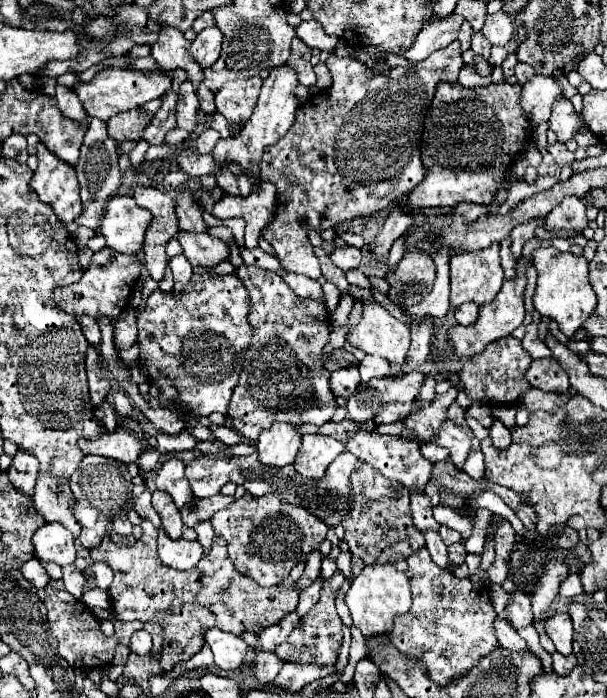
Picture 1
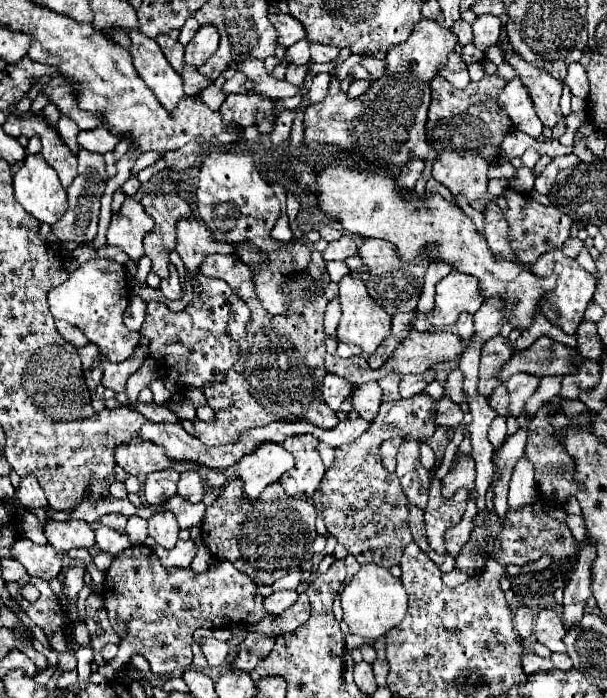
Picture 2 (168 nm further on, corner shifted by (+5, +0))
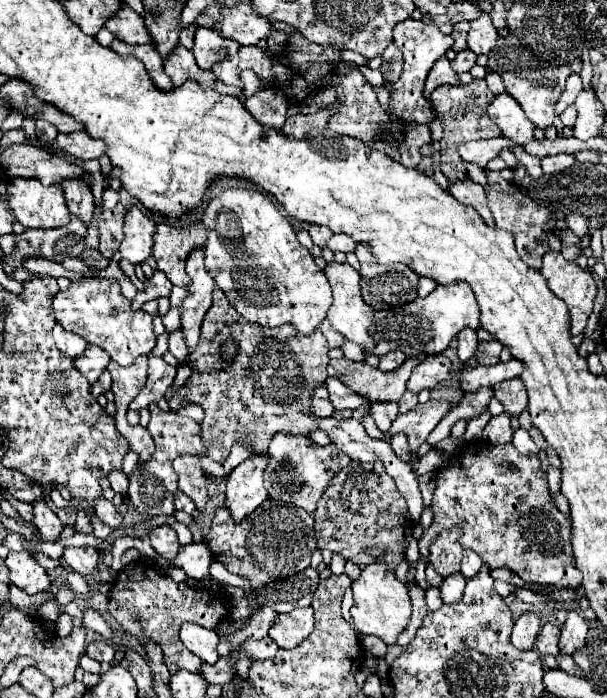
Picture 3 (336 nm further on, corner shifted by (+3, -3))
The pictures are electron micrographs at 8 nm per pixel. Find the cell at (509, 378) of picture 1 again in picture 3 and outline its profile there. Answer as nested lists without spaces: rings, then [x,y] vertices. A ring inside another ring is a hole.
[[[493,340],[493,342],[479,342],[479,348],[477,348],[475,356],[477,356],[479,364],[493,366],[493,364],[499,362],[501,350],[503,350],[503,344],[497,342],[497,340]]]

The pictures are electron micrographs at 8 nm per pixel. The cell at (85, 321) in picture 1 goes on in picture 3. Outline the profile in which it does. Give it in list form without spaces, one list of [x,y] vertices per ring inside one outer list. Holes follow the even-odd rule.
[[[55,324],[55,328],[53,328],[53,338],[55,338],[55,342],[57,342],[57,348],[59,348],[63,354],[71,356],[71,358],[77,358],[77,356],[87,348],[87,342],[85,342],[79,334],[67,332],[67,330],[61,328],[59,324]]]

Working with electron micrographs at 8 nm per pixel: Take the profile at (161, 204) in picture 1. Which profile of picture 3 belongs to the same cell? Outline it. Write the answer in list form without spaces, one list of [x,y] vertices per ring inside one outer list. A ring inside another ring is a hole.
[[[157,222],[157,234],[155,234],[155,244],[153,244],[153,256],[157,260],[157,270],[165,272],[165,276],[175,284],[175,286],[187,286],[189,276],[185,274],[185,258],[193,248],[201,248],[207,242],[207,230],[203,222],[193,222],[187,226],[175,226],[169,222]]]

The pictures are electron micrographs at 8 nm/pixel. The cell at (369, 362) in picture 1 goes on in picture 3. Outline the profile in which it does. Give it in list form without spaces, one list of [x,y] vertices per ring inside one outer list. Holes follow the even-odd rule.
[[[393,350],[393,352],[387,352],[385,356],[379,358],[379,370],[395,370],[399,368],[399,364],[403,364],[407,360],[407,356],[401,352],[401,350]]]

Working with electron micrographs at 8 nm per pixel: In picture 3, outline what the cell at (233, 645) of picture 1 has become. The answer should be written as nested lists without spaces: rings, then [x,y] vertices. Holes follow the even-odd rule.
[[[185,622],[181,626],[179,638],[203,662],[207,662],[207,664],[215,664],[217,662],[217,658],[219,658],[219,654],[217,654],[219,638],[217,638],[217,634],[213,630],[205,630],[205,628],[197,626],[197,624]]]

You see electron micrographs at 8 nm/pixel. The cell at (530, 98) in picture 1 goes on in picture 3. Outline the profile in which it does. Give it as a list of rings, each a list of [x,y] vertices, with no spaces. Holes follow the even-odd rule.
[[[507,92],[495,96],[495,100],[487,108],[487,114],[501,128],[503,136],[517,142],[519,146],[523,146],[535,138],[533,136],[535,124],[525,116],[523,108]]]

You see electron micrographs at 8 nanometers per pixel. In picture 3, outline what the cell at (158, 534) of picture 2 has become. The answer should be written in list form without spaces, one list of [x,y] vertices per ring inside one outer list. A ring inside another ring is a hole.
[[[159,526],[159,528],[153,528],[151,534],[149,534],[149,540],[151,540],[151,546],[155,548],[155,552],[163,558],[175,558],[177,552],[179,552],[179,542],[177,542],[177,534],[171,526]]]

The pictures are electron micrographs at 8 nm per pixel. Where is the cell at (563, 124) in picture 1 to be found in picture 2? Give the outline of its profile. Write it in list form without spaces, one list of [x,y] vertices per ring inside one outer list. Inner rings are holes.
[[[503,41],[499,47],[505,53],[505,63],[509,63],[515,69],[517,77],[525,85],[541,123],[545,127],[553,127],[561,119],[559,97],[563,91],[563,83],[559,79],[551,77],[549,71],[529,65],[529,63],[525,63],[525,59],[517,57],[517,53],[513,53],[513,45],[509,41]]]

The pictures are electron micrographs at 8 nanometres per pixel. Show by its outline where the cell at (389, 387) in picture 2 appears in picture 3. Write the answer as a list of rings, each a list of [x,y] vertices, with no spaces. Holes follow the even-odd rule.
[[[375,402],[371,406],[371,416],[375,418],[375,424],[379,430],[389,430],[391,426],[391,420],[397,416],[399,412],[399,406],[397,402]]]

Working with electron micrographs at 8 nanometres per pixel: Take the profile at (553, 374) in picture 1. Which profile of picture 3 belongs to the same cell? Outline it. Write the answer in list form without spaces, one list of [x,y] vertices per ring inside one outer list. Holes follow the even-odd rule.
[[[519,378],[505,380],[503,384],[495,386],[495,398],[505,406],[505,412],[515,418],[527,408],[527,390]]]

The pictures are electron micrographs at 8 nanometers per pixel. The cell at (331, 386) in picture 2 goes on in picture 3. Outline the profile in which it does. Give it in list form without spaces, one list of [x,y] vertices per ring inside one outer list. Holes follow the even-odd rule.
[[[319,386],[317,392],[313,392],[313,404],[311,404],[311,412],[315,416],[331,416],[335,412],[335,406],[331,404],[329,400],[329,392],[327,392],[327,386]]]

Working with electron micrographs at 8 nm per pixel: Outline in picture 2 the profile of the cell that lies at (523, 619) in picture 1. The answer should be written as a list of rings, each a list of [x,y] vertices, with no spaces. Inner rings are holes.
[[[519,607],[515,613],[515,631],[521,639],[527,639],[533,633],[535,625],[535,611],[529,607]]]

